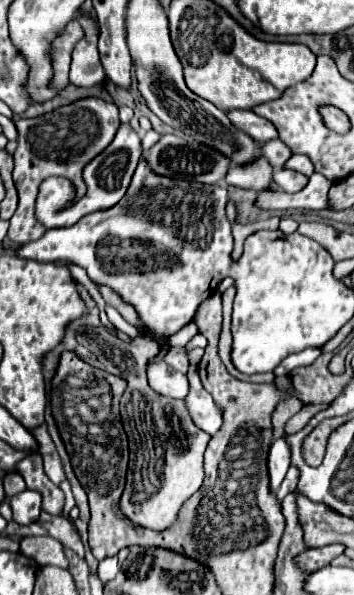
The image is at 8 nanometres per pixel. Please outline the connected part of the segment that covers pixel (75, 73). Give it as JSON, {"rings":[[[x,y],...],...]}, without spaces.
{"rings":[[[79,16],[79,22],[85,28],[85,38],[77,42],[73,50],[69,82],[79,88],[91,88],[105,78],[105,72],[99,62],[99,52],[97,52],[97,28],[95,28],[95,22],[87,16]]]}

